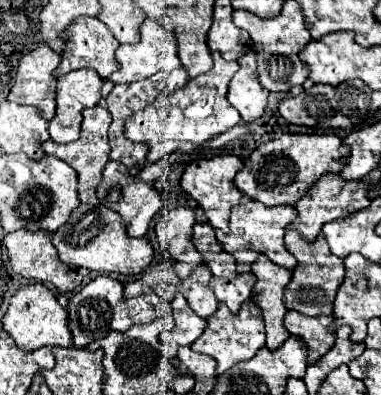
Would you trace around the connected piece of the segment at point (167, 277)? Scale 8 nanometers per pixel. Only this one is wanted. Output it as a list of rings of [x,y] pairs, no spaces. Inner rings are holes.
[[[153,269],[143,273],[139,279],[125,285],[125,297],[137,297],[141,293],[157,293],[159,297],[171,301],[177,291],[179,277],[173,269]]]

